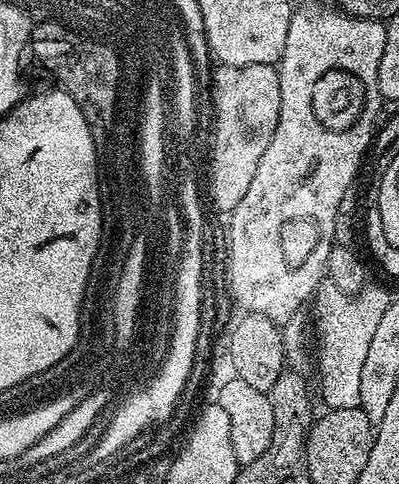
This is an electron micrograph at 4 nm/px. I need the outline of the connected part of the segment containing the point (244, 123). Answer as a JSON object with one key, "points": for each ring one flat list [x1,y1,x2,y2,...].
{"points":[[254,64,253,66,216,67,217,103,219,103,219,136,215,136,215,196,220,201,220,213,229,214,245,198,253,183,253,174,257,174,257,162,261,162,261,154,265,154,265,146,273,138,273,130,277,130,277,118,281,110,281,86,279,70,274,64]]}

